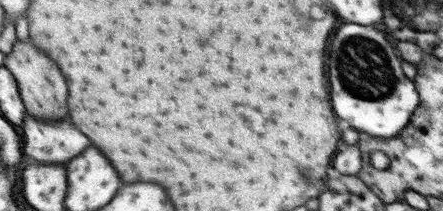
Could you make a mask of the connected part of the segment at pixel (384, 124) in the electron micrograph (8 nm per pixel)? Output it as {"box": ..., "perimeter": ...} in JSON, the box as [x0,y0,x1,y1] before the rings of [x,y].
{"box":[331,24,419,138],"perimeter":[[[343,24],[339,32],[335,32],[331,42],[331,84],[335,84],[335,112],[339,118],[347,120],[349,126],[381,138],[393,138],[407,127],[411,114],[419,106],[419,93],[415,83],[409,82],[401,70],[401,60],[385,38],[383,32],[377,32],[370,26],[359,24]]]}

